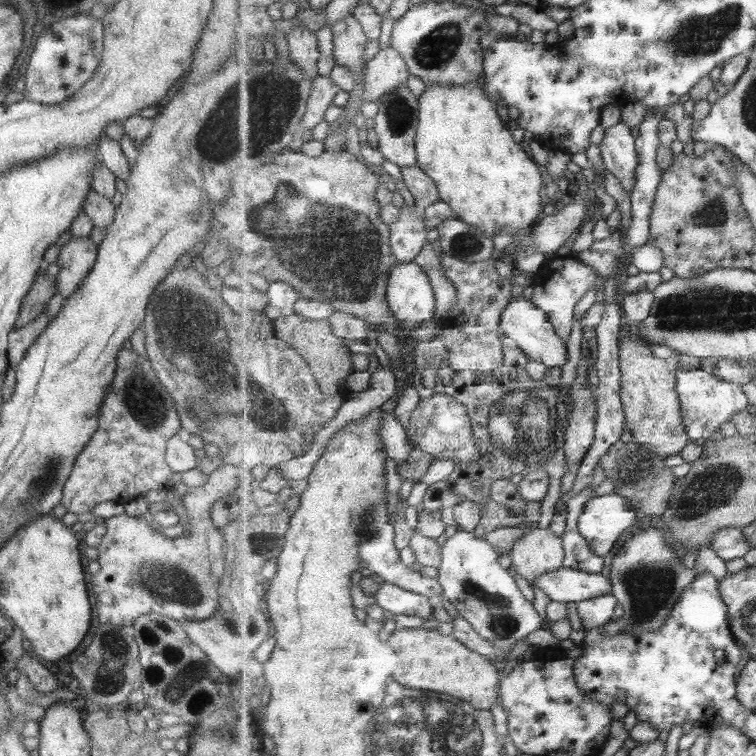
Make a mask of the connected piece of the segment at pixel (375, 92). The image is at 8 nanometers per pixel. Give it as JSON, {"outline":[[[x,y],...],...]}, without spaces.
{"outline":[[[387,47],[379,52],[367,63],[367,86],[364,101],[378,103],[381,96],[390,93],[395,88],[405,84],[411,76],[405,58],[395,47]]]}

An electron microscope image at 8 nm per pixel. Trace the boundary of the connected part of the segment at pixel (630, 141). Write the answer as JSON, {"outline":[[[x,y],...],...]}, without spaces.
{"outline":[[[618,122],[605,129],[604,138],[599,144],[603,151],[603,158],[609,172],[611,172],[621,184],[630,192],[630,197],[635,184],[636,172],[639,164],[638,150],[636,147],[636,138],[631,132],[631,127],[627,124]]]}

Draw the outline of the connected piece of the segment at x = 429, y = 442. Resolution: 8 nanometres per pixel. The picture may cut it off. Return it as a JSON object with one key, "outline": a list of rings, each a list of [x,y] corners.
{"outline":[[[445,392],[434,393],[429,399],[421,400],[406,431],[416,448],[431,454],[435,459],[452,458],[459,467],[469,466],[469,462],[481,455],[468,409]]]}

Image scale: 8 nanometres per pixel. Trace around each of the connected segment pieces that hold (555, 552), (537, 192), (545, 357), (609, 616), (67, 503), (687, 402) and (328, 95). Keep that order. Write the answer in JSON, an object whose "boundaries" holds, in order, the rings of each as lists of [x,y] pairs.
{"boundaries":[[[[530,528],[515,543],[510,554],[516,573],[533,584],[542,574],[564,567],[565,547],[562,537],[550,529]]],[[[477,81],[464,85],[426,85],[426,90],[419,97],[416,165],[437,183],[440,198],[452,206],[456,218],[491,234],[498,230],[516,231],[536,226],[543,217],[546,203],[541,168],[529,151],[515,142],[513,126],[501,120],[495,98],[489,90],[481,90]]],[[[513,298],[503,309],[501,328],[504,336],[511,338],[531,360],[542,362],[545,366],[563,366],[567,364],[566,342],[557,335],[555,326],[546,312],[539,309],[532,300]]],[[[612,592],[576,603],[583,629],[606,625],[612,621],[618,603],[617,597]]],[[[119,349],[114,377],[107,387],[103,403],[99,406],[98,419],[96,431],[76,456],[68,479],[64,482],[59,503],[66,512],[75,513],[83,519],[90,516],[91,509],[99,502],[112,500],[124,504],[134,496],[144,495],[147,490],[168,491],[173,488],[170,480],[172,470],[167,466],[164,452],[167,439],[175,435],[181,425],[173,408],[173,399],[159,385],[159,380],[156,380],[145,356],[139,356],[131,349]]],[[[702,369],[683,370],[676,373],[678,379],[679,403],[683,411],[683,424],[691,440],[704,438],[707,441],[719,436],[721,424],[729,422],[738,412],[747,408],[747,396],[743,394],[741,385],[727,383]]],[[[330,75],[317,76],[314,80],[314,92],[312,92],[310,102],[308,102],[308,111],[302,120],[301,128],[313,130],[317,124],[325,121],[326,112],[333,105],[333,100],[341,87],[333,80]]]]}

